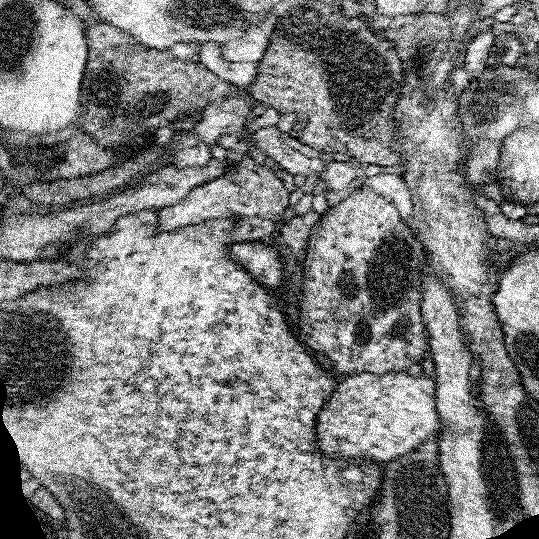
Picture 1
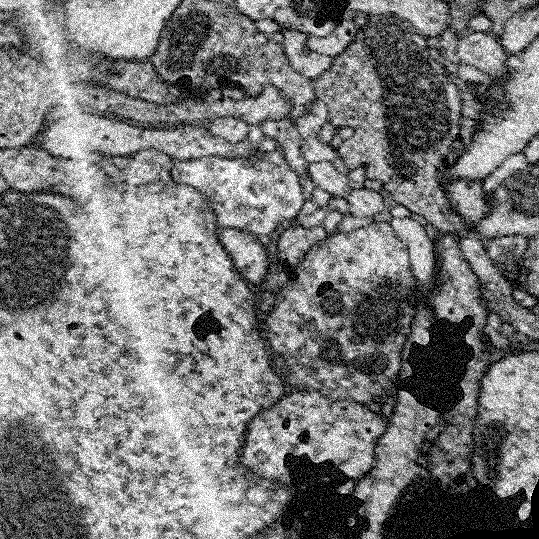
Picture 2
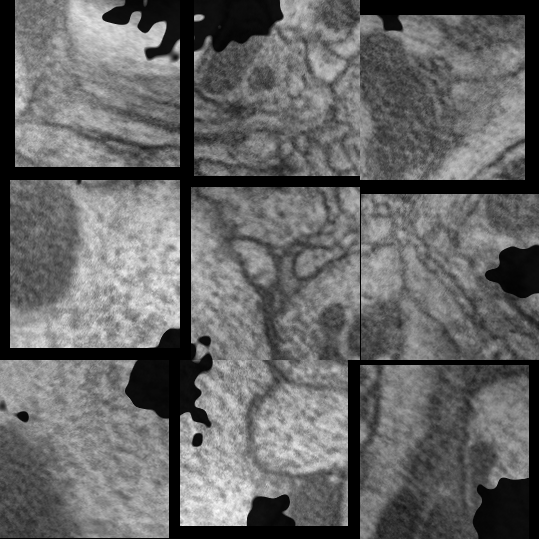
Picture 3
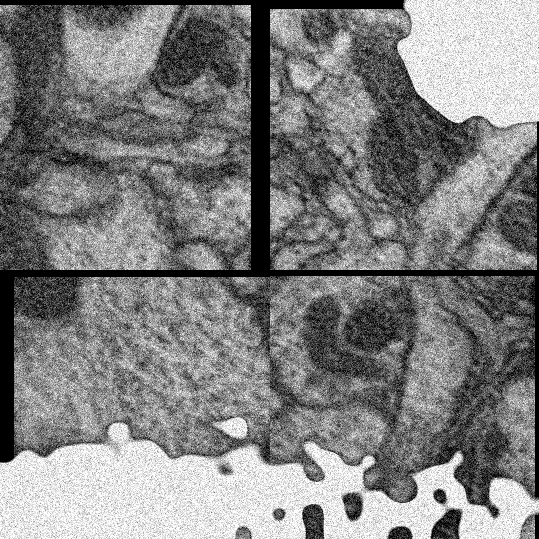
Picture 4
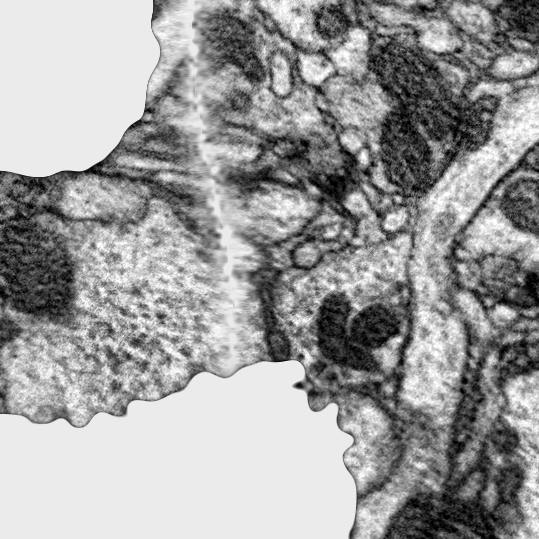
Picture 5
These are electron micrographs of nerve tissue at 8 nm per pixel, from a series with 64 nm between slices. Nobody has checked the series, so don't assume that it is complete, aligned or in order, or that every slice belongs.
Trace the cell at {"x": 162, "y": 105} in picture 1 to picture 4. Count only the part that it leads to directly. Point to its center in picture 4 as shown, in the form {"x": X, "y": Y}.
{"x": 217, "y": 74}

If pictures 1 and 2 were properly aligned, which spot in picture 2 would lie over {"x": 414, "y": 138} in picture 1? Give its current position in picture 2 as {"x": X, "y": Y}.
{"x": 449, "y": 195}

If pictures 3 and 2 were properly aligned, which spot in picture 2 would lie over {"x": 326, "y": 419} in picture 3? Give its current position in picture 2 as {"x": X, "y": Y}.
{"x": 343, "y": 431}

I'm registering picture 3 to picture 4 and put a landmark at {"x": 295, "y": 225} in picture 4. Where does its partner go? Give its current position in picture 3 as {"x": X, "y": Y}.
{"x": 317, "y": 232}

